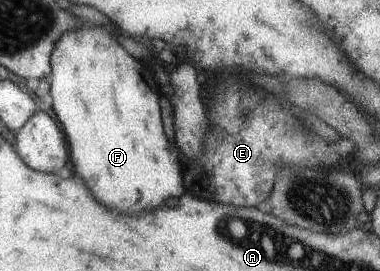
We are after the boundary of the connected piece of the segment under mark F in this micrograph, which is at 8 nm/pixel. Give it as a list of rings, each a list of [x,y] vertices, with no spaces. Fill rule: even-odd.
[[[82,22],[73,30],[66,30],[55,42],[50,52],[50,87],[49,94],[52,101],[52,109],[62,125],[66,141],[68,143],[68,157],[70,163],[74,165],[74,171],[78,175],[82,175],[82,181],[86,187],[90,187],[90,191],[94,193],[96,201],[102,203],[108,209],[120,211],[120,213],[140,213],[140,211],[150,211],[156,209],[160,205],[166,203],[166,199],[170,197],[178,197],[185,192],[182,179],[182,165],[179,160],[179,149],[175,142],[168,141],[164,131],[162,130],[162,119],[160,118],[160,105],[158,99],[161,96],[159,87],[153,79],[152,71],[147,67],[145,62],[134,59],[116,40],[110,35],[107,27],[94,26],[90,23]]]

